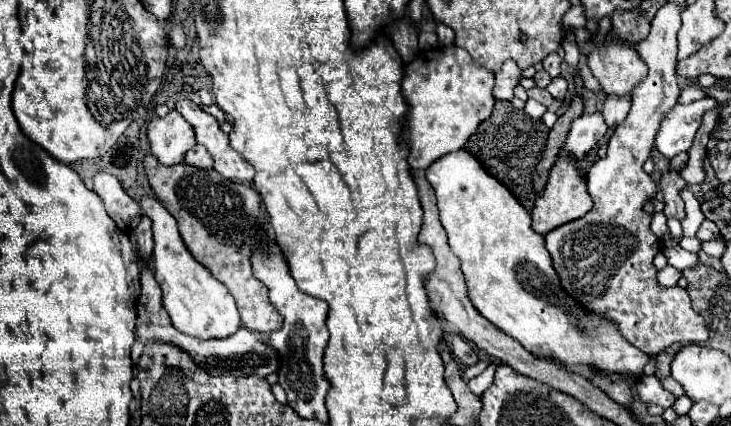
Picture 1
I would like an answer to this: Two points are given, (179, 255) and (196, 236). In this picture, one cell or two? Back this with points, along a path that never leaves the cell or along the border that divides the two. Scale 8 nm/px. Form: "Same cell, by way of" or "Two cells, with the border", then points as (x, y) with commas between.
Two cells, with the border (167, 210), (177, 221), (179, 234), (183, 239), (184, 245), (189, 249), (191, 256), (199, 264), (205, 266), (213, 278)

